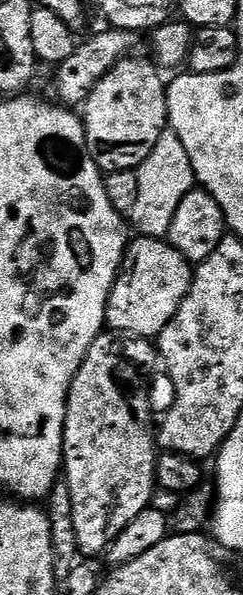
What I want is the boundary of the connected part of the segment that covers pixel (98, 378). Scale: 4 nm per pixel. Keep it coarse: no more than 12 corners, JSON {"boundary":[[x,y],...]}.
{"boundary":[[104,331],[69,386],[63,468],[80,553],[152,503],[151,396]]}

